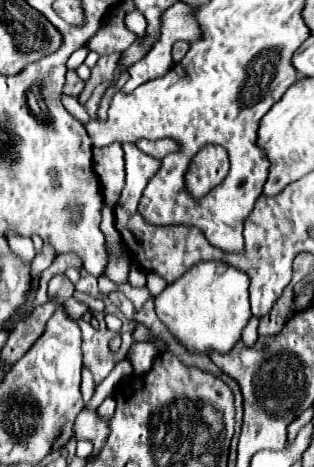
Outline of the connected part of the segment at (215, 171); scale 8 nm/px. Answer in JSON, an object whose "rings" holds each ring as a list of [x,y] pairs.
{"rings":[[[205,145],[201,151],[191,159],[189,169],[185,173],[185,185],[187,191],[201,199],[219,185],[229,171],[229,159],[227,151],[219,145]]]}

